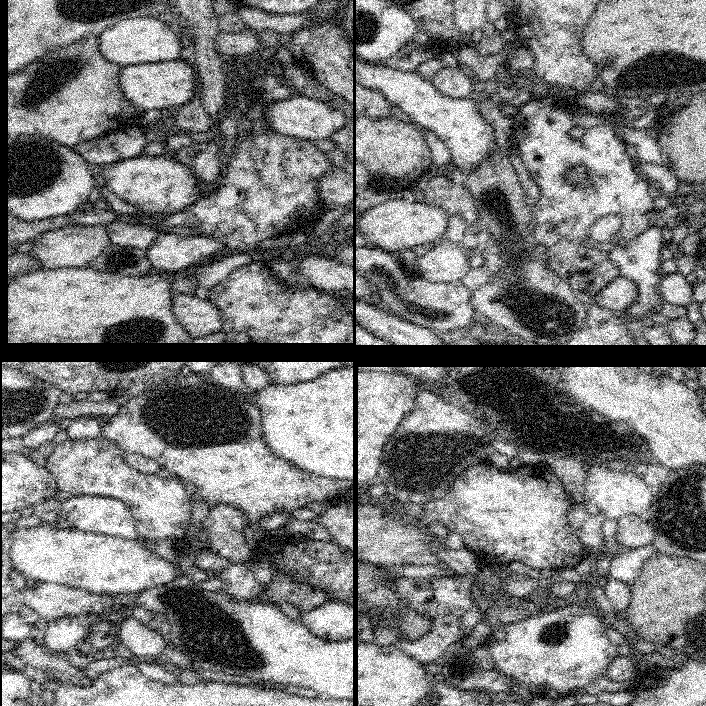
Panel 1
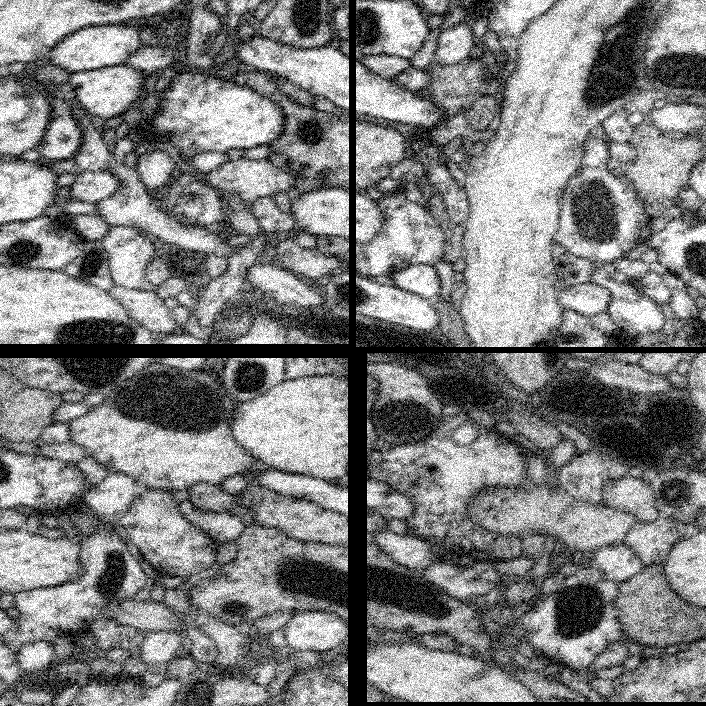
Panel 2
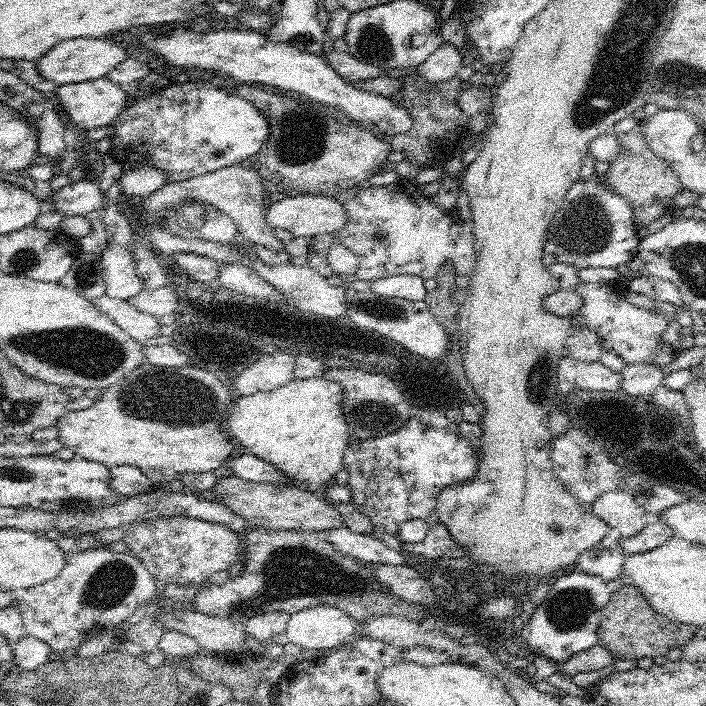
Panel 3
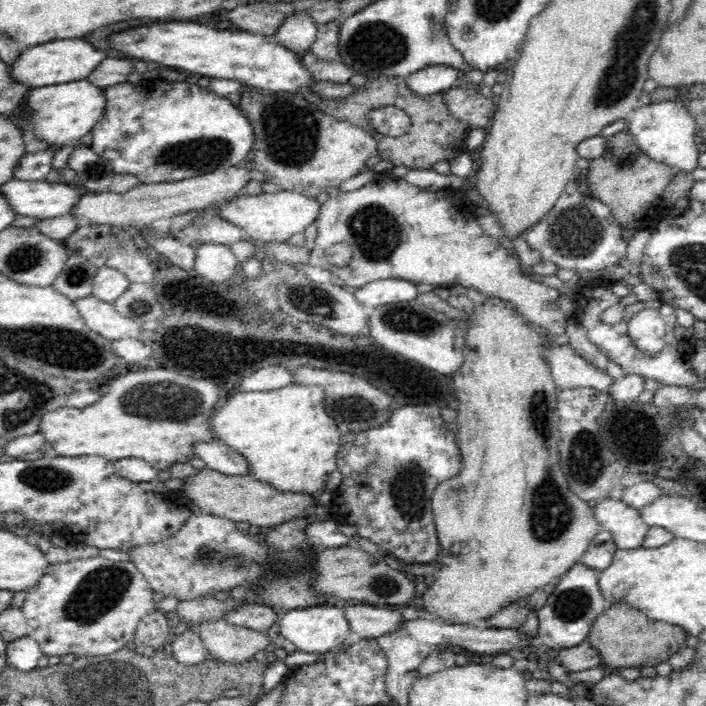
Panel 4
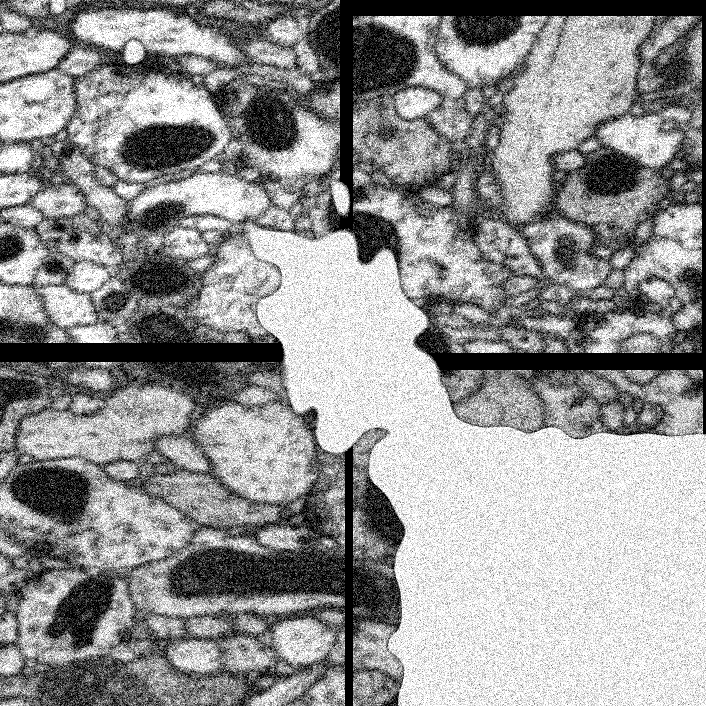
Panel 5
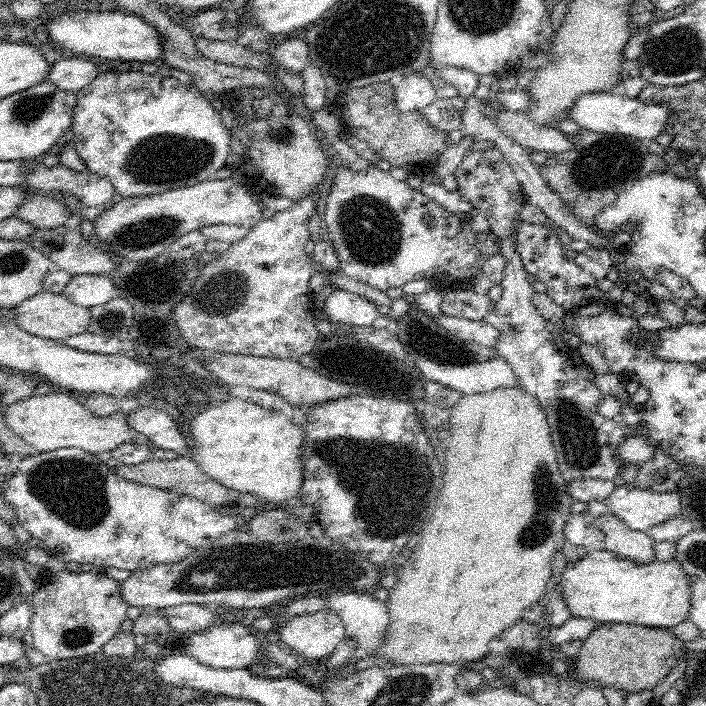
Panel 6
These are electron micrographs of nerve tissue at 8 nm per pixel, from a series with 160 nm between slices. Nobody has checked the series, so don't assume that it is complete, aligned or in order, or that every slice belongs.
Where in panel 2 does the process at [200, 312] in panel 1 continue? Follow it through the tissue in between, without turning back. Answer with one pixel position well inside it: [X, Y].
[147, 308]

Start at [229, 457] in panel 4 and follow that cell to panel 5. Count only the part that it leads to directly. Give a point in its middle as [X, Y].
[183, 452]

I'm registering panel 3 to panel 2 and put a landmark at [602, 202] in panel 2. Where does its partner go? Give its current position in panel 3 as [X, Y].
[600, 209]

